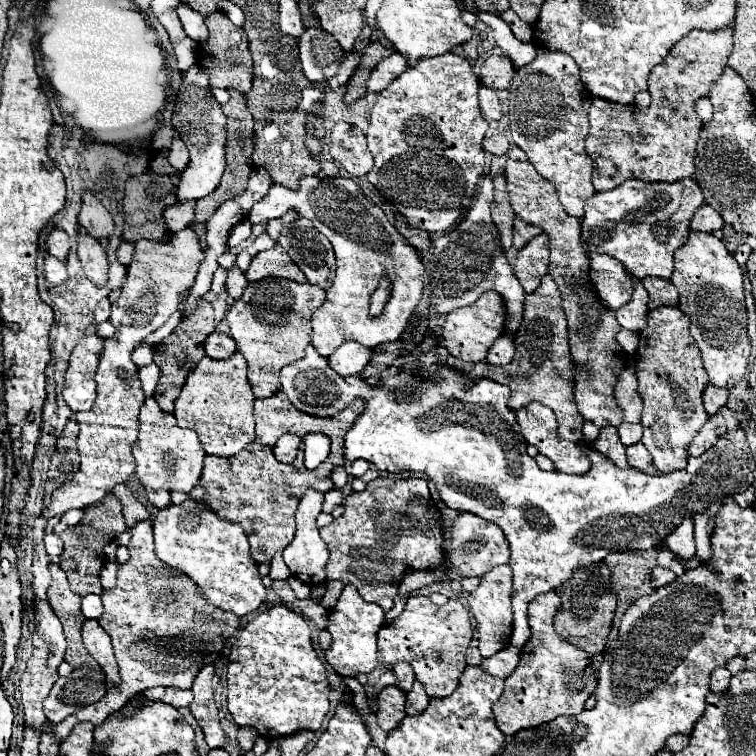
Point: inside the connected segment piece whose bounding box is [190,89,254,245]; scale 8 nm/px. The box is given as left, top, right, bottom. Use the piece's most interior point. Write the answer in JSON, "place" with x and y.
{"place":[239,124]}

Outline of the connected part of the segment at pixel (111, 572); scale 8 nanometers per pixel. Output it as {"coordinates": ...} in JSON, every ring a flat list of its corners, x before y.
{"coordinates":[[106,563,104,565,104,569,100,573,100,581,102,581,104,592,114,587,114,583,116,583,116,571,118,571,118,563]]}

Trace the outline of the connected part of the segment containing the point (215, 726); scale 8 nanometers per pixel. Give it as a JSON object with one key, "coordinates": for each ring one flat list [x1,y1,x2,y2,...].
{"coordinates":[[204,665,194,679,194,687,192,687,194,701,188,705,188,709,192,711,194,719,202,727,208,747,214,749,214,747,222,747,224,733,220,729,218,709,212,697,212,685,210,685,212,677,214,677,214,665]]}

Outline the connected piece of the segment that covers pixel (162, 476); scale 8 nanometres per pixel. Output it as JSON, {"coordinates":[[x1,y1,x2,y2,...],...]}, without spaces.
{"coordinates":[[152,397,146,399,144,405,140,407,138,421,140,421,140,433,138,441,132,445,132,455,136,459,136,475,140,483,152,491,164,489,164,491,190,493,190,489,202,475,202,461,206,457,206,451,202,449,196,431,178,427,174,415,164,413]]}

